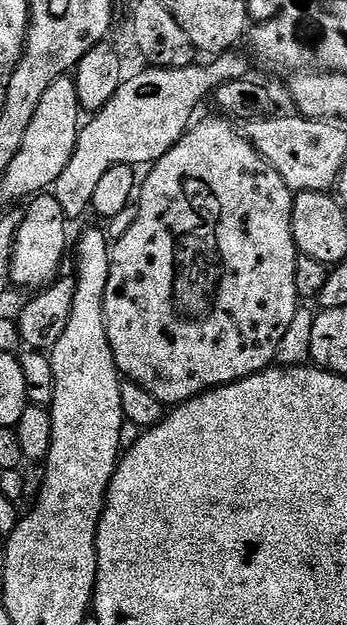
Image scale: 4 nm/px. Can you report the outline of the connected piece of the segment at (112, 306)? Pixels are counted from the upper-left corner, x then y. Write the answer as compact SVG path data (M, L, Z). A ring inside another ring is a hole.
M224 118L205 119L202 123L194 122L172 149L156 163L148 168L149 176L144 176L135 199L136 215L123 237L112 244L109 253L109 280L105 286L103 310L105 312L105 332L109 348L113 351L113 361L118 372L126 380L142 387L148 395L153 396L163 405L180 405L204 391L214 387L226 387L254 375L257 371L266 370L274 362L273 354L277 351L277 343L282 342L283 332L289 324L298 318L297 261L299 252L293 240L293 230L289 224L289 216L293 214L294 192L273 171L272 167L242 139L228 127Z

